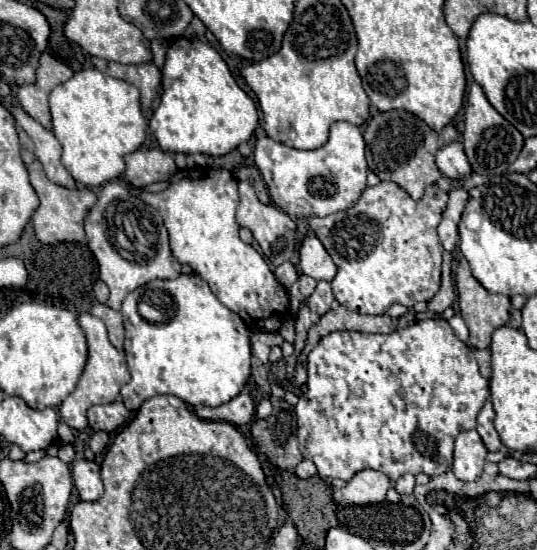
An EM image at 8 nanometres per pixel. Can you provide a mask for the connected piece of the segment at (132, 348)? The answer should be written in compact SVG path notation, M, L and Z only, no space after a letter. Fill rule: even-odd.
M181 274L175 280L153 280L137 288L123 300L121 314L125 324L125 354L131 372L131 380L121 388L121 398L129 410L137 410L141 402L155 394L173 394L193 406L217 406L225 404L225 400L231 400L243 390L251 374L249 328L241 316L217 300L217 296L209 290L209 284L197 274ZM141 300L151 302L163 314L163 322L149 324L145 318L141 318L137 312L137 304Z

